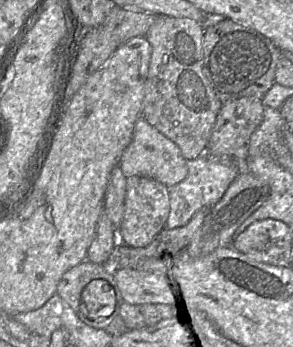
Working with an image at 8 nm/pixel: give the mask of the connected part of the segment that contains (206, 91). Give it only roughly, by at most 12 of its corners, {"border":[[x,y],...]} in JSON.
{"border":[[158,16],[142,116],[188,160],[223,102],[203,72],[204,27]]}

